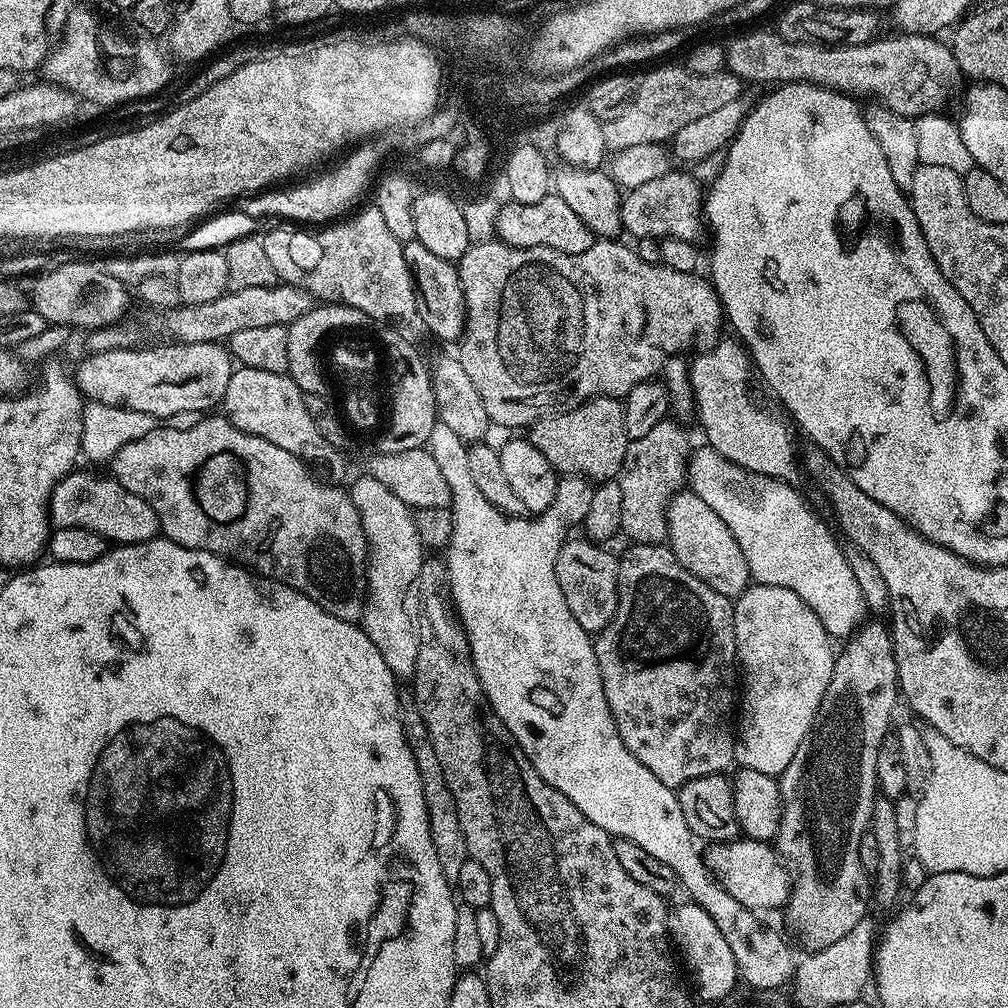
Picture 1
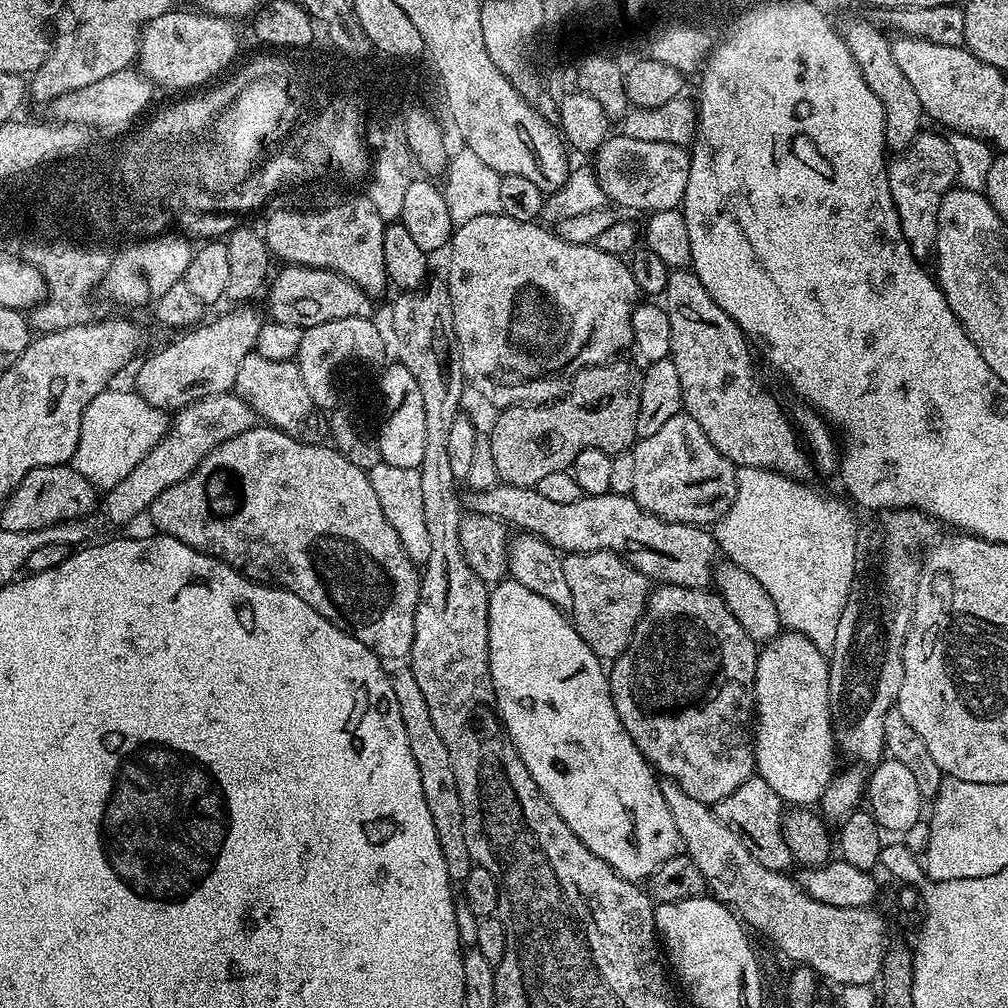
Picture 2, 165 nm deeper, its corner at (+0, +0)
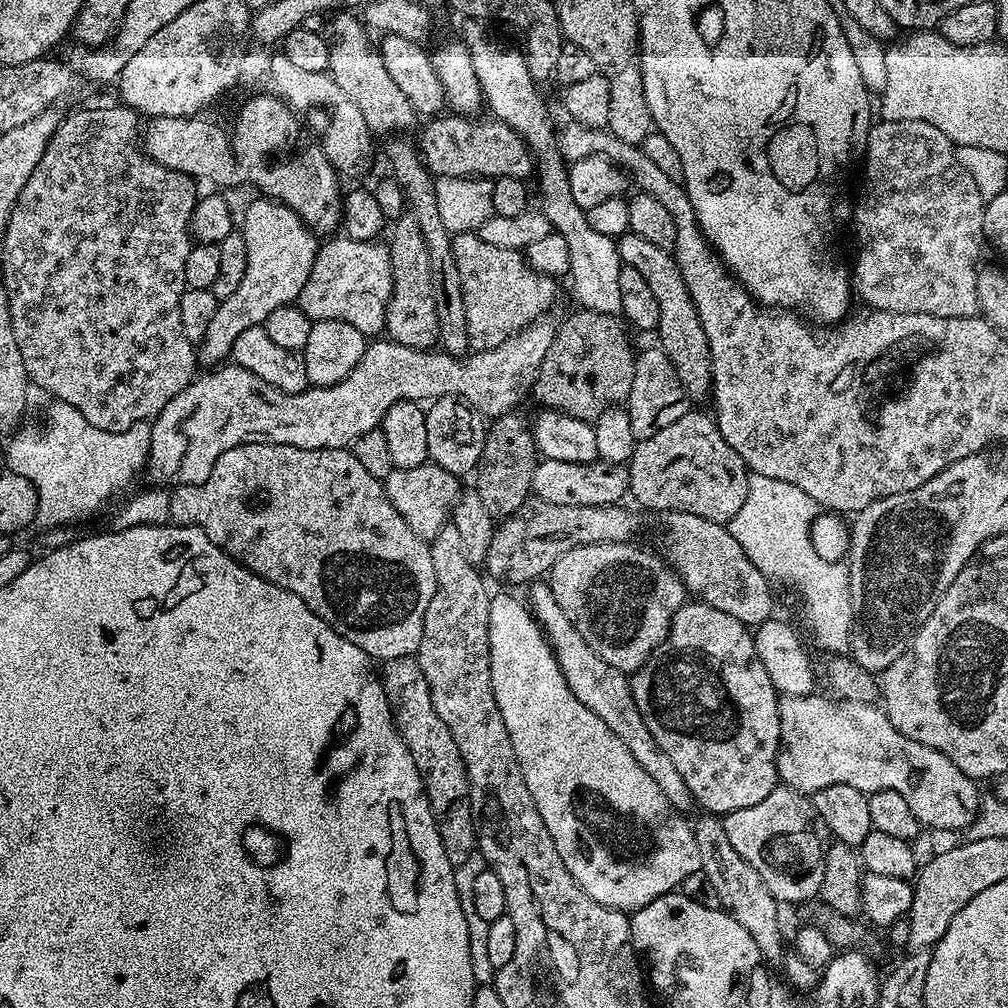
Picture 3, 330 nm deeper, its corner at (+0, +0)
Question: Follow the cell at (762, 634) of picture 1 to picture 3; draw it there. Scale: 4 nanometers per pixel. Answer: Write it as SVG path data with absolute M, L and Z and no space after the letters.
M785 696L780 706L780 755L776 757L776 771L785 785L805 794L821 792L828 786L854 786L866 793L894 790L910 802L914 818L928 830L936 828L967 829L975 820L982 803L977 781L962 774L950 758L925 744L906 738L890 722L883 707L864 704L863 699L848 701L841 698L827 700L824 696Z

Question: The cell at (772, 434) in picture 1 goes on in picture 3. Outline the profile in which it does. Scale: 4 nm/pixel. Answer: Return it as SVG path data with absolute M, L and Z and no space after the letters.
M625 232L616 240L618 254L624 266L638 270L642 278L654 290L654 298L658 298L658 310L660 311L659 347L670 358L678 378L682 382L684 392L689 401L708 400L712 390L712 366L708 354L708 339L706 330L702 330L702 322L698 318L698 310L692 301L690 290L682 278L682 270L678 270L676 257L671 251L662 246L654 246L646 242L646 238L638 238L638 234Z

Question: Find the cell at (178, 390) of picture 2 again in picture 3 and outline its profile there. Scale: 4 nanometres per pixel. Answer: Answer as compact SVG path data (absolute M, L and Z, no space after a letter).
M259 199L244 212L242 231L246 238L246 275L230 298L217 303L214 318L210 318L210 326L206 328L198 348L201 365L216 366L227 361L242 330L261 327L278 306L295 302L316 261L317 237L304 225L300 216L277 200Z

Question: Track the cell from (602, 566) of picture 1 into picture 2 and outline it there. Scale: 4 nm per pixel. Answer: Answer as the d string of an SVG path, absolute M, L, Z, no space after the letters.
M574 552L563 557L566 583L570 585L570 619L578 634L601 661L611 662L623 654L632 640L648 604L650 583L632 564L615 552Z

